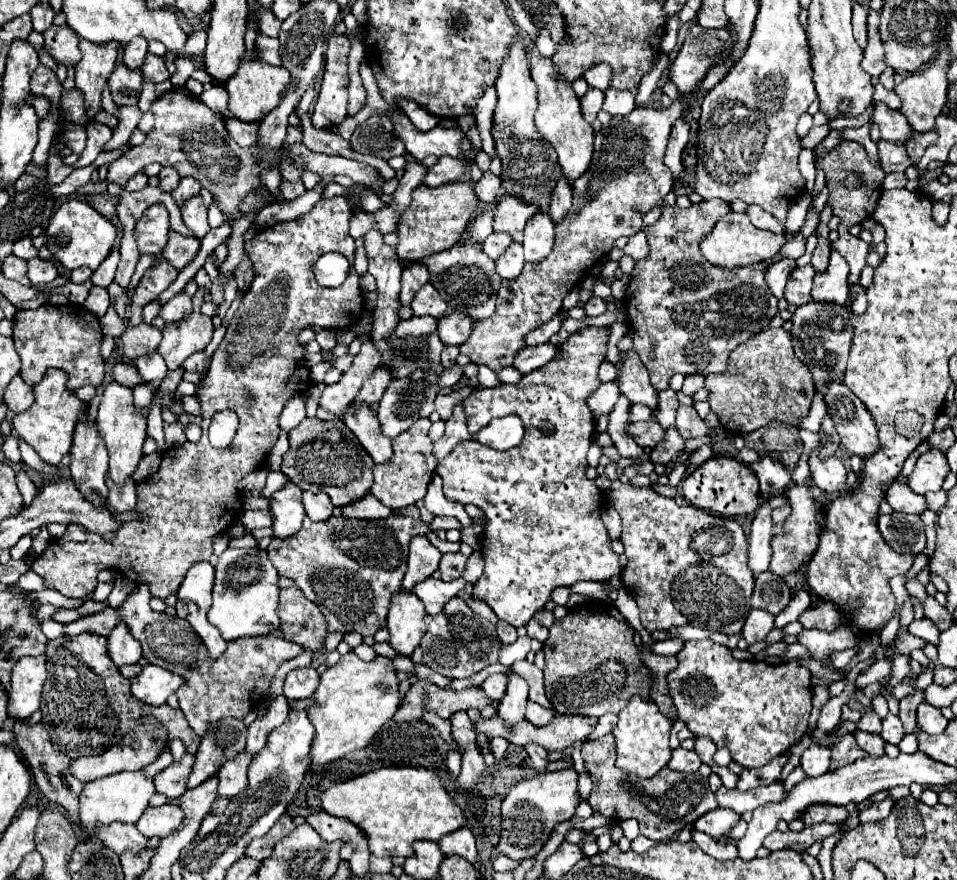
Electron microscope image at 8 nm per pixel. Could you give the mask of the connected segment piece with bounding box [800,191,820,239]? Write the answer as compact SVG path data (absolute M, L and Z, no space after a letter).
M815 191L810 192L811 196L812 196L812 202L810 203L807 215L806 215L806 219L805 219L805 223L802 226L802 228L800 229L800 233L804 236L804 238L808 238L809 236L811 236L815 230L818 227L819 224L819 214L815 213L812 208L813 208L813 201L815 200L815 198L817 197L817 193Z

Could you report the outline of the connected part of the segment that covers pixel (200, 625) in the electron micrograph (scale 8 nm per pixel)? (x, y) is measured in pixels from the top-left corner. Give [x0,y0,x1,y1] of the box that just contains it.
[176,564,226,658]

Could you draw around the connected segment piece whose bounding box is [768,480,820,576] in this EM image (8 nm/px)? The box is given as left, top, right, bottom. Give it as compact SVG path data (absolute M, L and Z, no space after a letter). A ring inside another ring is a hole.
M802 482L802 484L792 484L786 490L788 502L792 506L792 514L788 520L794 520L794 528L788 530L786 534L776 534L772 538L772 560L768 570L772 574L784 576L784 572L792 572L792 568L800 568L800 564L804 564L806 558L810 558L816 548L818 548L818 536L820 536L820 526L816 522L816 508L814 508L814 496L810 492L810 482Z

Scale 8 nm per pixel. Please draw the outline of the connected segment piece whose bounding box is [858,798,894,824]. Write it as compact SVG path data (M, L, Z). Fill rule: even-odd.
M884 798L882 802L872 804L872 806L866 808L864 812L860 812L858 818L860 818L862 824L864 824L864 822L878 822L878 820L884 820L884 818L890 814L892 806L894 806L894 800L892 800L892 798Z

